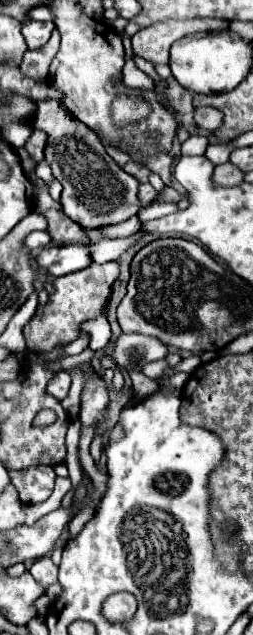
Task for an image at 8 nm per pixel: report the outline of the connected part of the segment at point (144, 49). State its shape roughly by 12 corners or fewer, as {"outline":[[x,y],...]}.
{"outline":[[169,19],[133,35],[135,55],[167,63],[171,45],[197,31],[221,31],[229,21]]}

